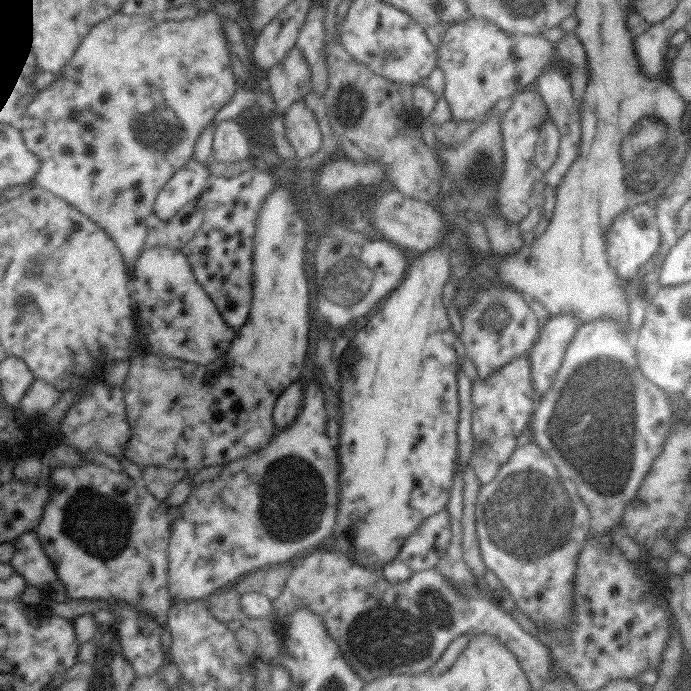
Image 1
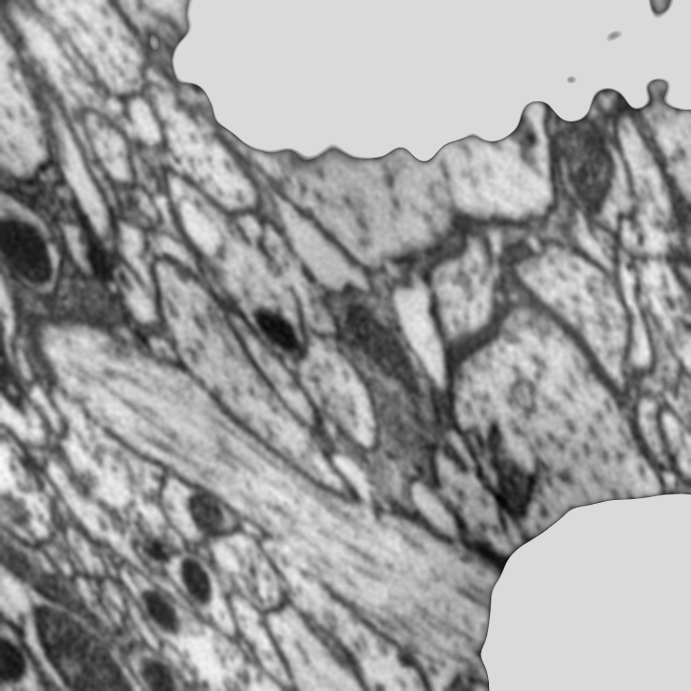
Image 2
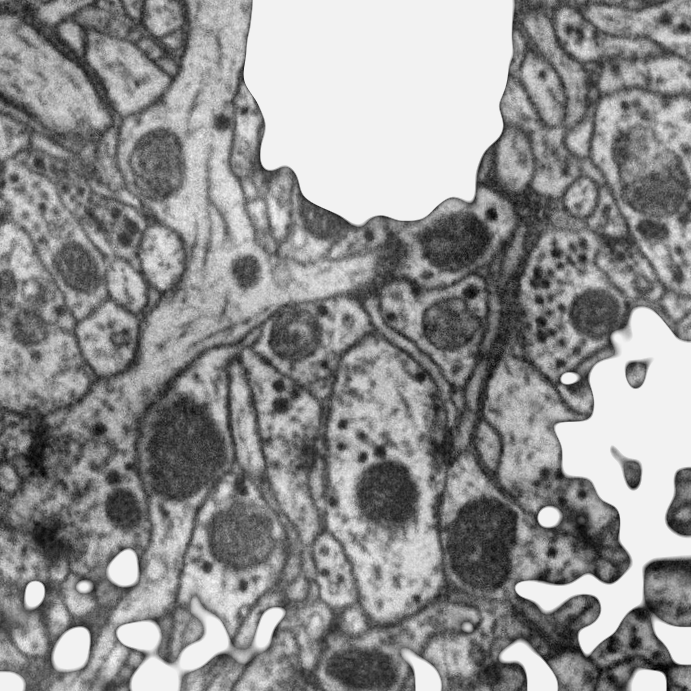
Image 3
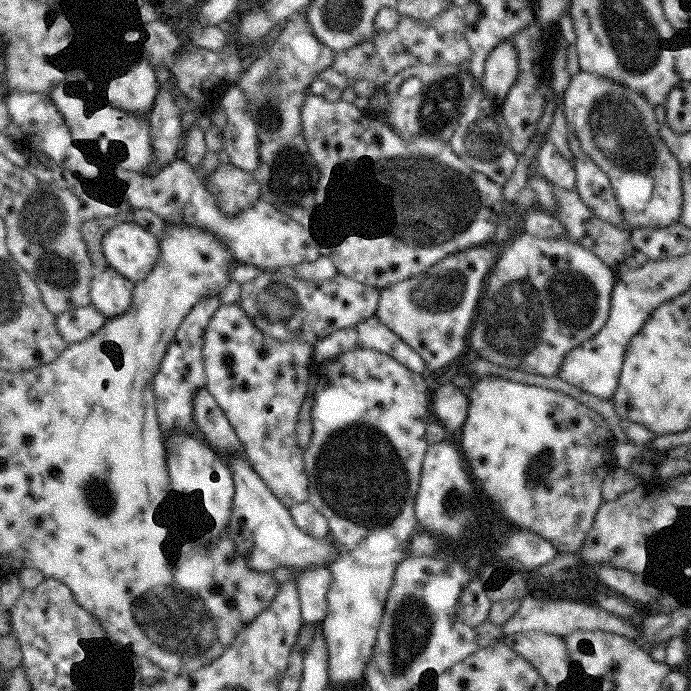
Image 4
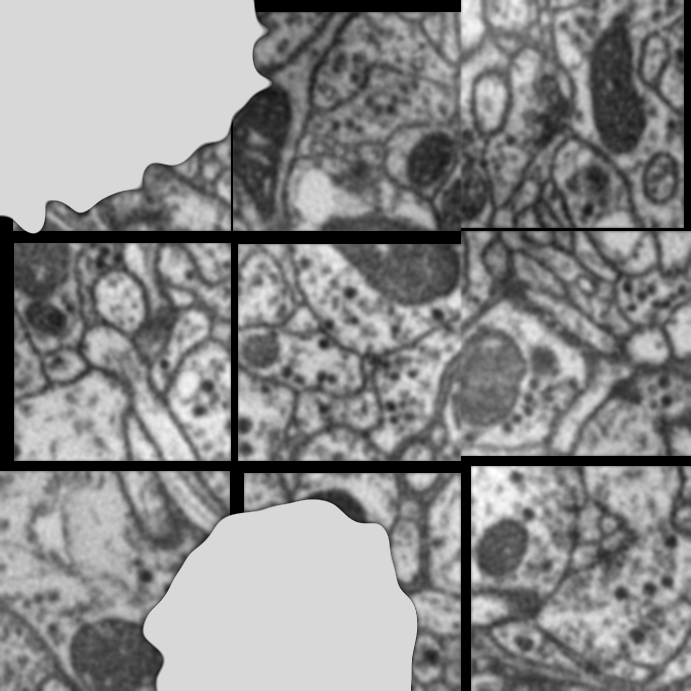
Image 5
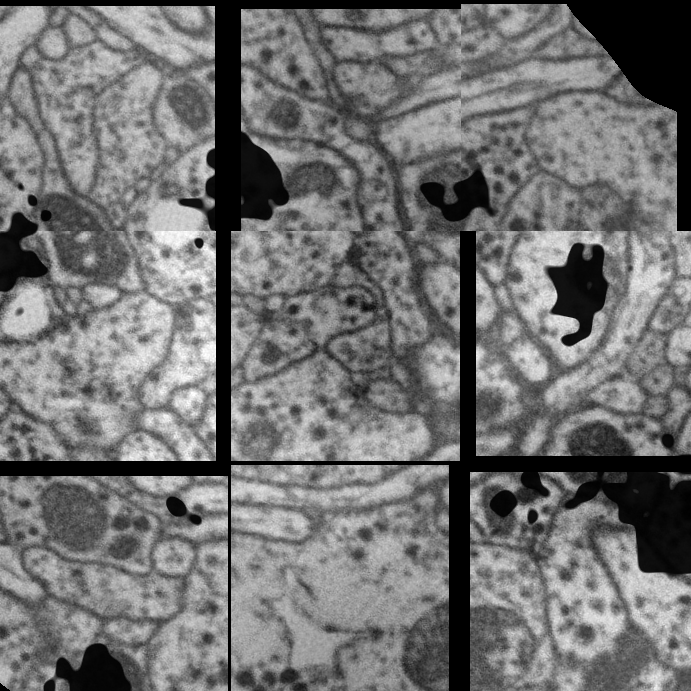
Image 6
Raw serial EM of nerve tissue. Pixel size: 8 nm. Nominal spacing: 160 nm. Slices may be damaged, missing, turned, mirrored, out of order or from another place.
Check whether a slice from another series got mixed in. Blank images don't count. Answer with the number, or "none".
2

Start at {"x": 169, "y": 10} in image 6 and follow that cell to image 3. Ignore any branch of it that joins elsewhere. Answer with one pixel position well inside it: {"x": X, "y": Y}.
{"x": 515, "y": 164}

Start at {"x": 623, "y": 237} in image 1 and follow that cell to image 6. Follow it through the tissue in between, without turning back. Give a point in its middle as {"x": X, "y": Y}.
{"x": 144, "y": 454}

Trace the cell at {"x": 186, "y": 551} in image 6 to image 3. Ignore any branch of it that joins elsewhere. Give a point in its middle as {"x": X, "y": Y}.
{"x": 110, "y": 340}

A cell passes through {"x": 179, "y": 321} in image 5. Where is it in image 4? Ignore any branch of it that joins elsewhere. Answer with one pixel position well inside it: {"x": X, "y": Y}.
{"x": 183, "y": 374}

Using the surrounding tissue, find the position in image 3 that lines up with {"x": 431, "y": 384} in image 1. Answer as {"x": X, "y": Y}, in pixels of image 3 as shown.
{"x": 349, "y": 415}

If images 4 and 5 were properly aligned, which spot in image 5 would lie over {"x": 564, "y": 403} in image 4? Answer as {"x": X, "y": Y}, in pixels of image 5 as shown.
{"x": 532, "y": 470}

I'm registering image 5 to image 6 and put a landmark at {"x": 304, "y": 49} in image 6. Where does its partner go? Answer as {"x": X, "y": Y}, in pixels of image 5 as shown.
{"x": 526, "y": 173}

